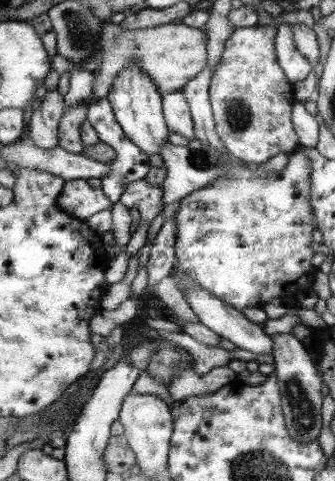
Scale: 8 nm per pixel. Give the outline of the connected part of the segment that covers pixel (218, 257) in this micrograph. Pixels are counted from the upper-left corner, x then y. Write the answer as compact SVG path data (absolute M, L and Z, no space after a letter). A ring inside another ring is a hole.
M303 150L295 151L289 156L287 169L274 174L251 171L247 164L233 165L206 188L182 197L174 215L174 252L177 256L174 269L240 312L247 307L262 309L275 300L283 301L285 307L295 307L298 297L312 289L315 275L311 263L316 253L311 249L315 223L309 205L312 171L307 158Z

